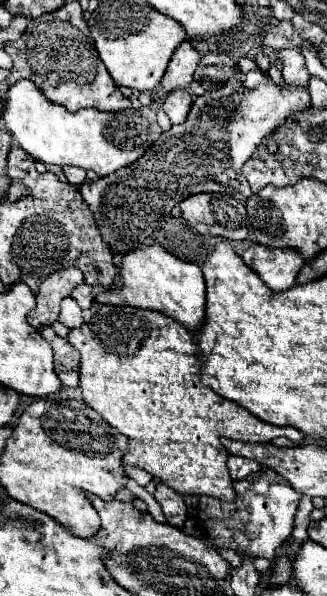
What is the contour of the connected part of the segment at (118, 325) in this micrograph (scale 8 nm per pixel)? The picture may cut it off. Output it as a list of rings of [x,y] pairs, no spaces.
[[[100,305],[88,323],[78,329],[70,329],[68,341],[80,351],[82,401],[108,425],[128,437],[128,451],[122,461],[152,473],[182,495],[212,495],[222,501],[234,499],[234,487],[226,467],[228,451],[220,443],[220,437],[240,439],[246,443],[266,443],[276,437],[288,437],[294,443],[304,441],[304,435],[298,429],[264,423],[238,403],[232,403],[230,399],[202,385],[198,347],[192,333],[176,319],[160,311]]]

